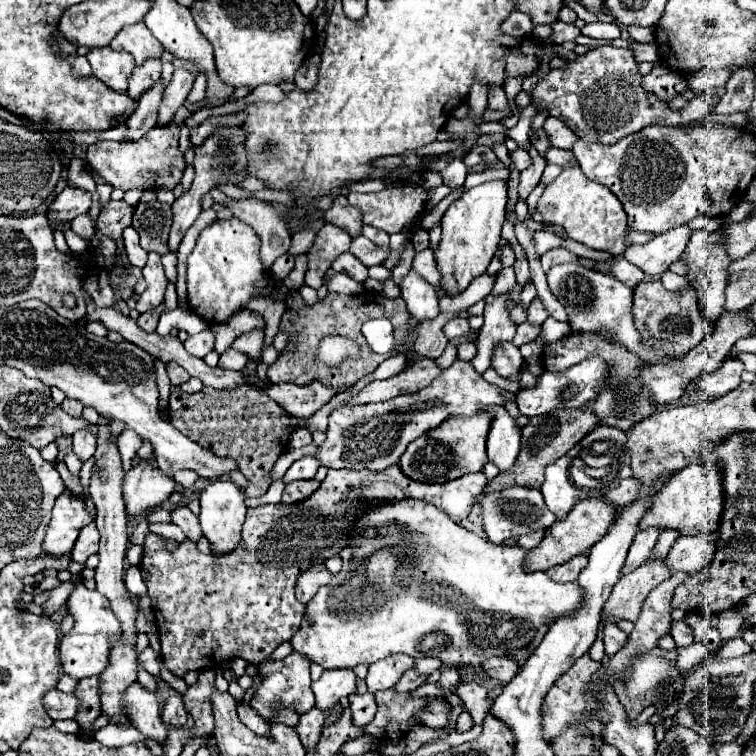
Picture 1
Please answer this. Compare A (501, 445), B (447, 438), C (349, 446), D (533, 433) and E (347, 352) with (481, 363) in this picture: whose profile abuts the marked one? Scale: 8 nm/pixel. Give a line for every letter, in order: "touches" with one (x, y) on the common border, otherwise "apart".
A: apart
B: apart
C: touches (474, 368)
D: apart
E: apart

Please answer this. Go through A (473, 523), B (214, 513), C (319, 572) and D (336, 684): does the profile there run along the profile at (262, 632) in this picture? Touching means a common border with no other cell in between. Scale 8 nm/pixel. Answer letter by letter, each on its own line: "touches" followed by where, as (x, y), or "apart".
A: touches (469, 512)
B: touches (240, 536)
C: touches (297, 580)
D: apart

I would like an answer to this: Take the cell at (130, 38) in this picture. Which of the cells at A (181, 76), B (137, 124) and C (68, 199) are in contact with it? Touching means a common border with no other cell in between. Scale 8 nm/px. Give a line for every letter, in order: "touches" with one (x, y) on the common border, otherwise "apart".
A: apart
B: apart
C: apart

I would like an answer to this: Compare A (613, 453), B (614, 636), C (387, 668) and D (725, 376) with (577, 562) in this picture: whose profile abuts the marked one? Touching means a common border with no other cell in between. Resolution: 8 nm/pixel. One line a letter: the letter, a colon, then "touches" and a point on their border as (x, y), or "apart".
A: apart
B: apart
C: apart
D: apart

